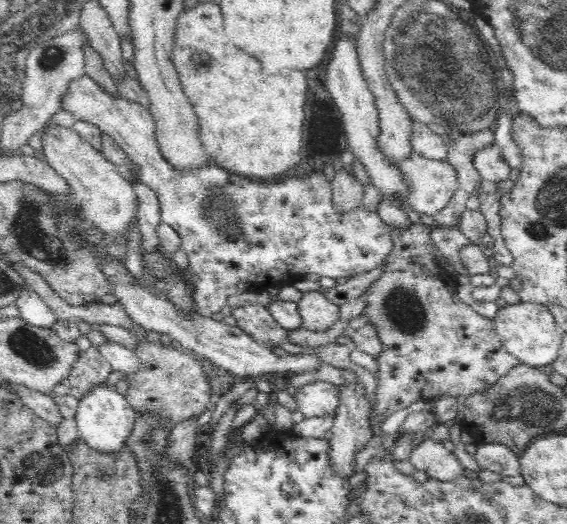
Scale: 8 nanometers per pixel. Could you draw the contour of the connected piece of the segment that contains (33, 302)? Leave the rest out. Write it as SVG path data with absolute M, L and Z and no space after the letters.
M31 289L20 292L17 308L22 320L34 327L52 328L58 320L52 309Z

